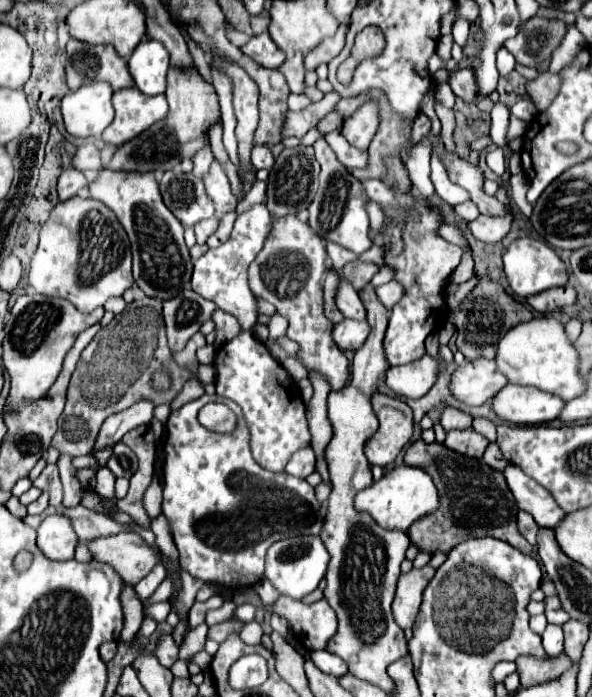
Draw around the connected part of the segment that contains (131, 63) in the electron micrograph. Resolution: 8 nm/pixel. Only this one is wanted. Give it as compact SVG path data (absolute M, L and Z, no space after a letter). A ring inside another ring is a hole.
M148 40L136 46L134 54L128 60L128 70L140 92L156 96L164 94L166 90L168 64L170 64L168 50L160 42Z

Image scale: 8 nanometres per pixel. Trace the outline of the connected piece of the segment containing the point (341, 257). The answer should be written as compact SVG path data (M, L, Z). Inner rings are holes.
M328 242L326 252L328 252L328 258L330 258L330 262L332 262L332 266L334 266L336 270L342 270L342 266L344 266L346 262L352 262L352 260L358 258L356 254L352 254L350 250L344 250L342 246L336 246L334 242Z

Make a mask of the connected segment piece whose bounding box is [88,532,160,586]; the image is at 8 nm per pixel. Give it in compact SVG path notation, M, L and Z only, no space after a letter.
M136 532L96 538L88 542L88 548L98 562L110 564L122 580L132 586L148 576L156 564L160 564L158 550L148 546Z

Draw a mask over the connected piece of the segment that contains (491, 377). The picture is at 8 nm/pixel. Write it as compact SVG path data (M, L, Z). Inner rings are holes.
M478 358L474 362L464 362L452 372L450 392L456 400L468 406L482 406L490 402L506 384L508 380L498 372L494 360Z

